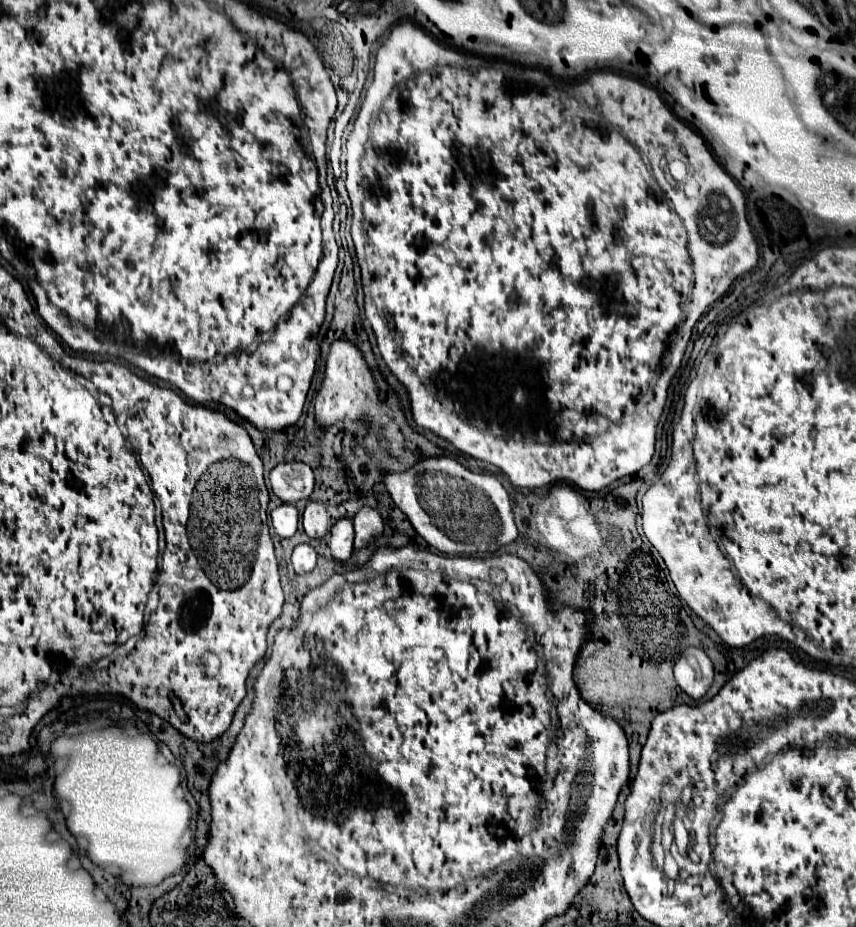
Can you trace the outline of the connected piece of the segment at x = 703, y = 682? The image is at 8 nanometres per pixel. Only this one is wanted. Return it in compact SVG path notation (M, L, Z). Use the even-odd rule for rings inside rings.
M688 647L674 665L674 677L682 691L694 699L700 699L712 685L714 667L702 649Z

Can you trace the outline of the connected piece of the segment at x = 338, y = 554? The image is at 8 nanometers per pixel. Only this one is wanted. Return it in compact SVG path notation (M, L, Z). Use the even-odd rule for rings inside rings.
M342 517L334 523L334 527L330 529L330 551L334 555L334 559L346 561L352 551L354 551L354 525L352 519Z

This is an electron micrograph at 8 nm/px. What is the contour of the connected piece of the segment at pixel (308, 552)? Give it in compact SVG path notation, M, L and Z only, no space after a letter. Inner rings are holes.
M302 543L302 545L296 545L294 553L292 553L292 565L294 565L294 571L296 573L310 573L314 567L316 567L316 551L312 545L308 543Z

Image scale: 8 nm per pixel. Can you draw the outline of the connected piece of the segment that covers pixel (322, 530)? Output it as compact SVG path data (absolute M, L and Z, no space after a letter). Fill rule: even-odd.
M310 501L302 513L302 525L308 537L324 537L328 533L326 505L322 501Z

